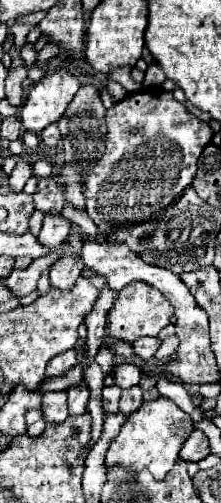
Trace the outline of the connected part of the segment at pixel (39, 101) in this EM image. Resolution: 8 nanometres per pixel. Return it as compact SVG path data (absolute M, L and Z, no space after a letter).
M66 70L48 72L28 94L26 102L20 108L20 120L26 130L40 132L48 124L58 122L74 94L78 92L78 78Z

